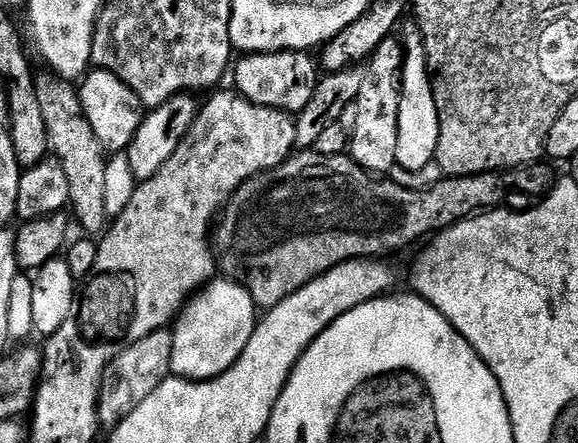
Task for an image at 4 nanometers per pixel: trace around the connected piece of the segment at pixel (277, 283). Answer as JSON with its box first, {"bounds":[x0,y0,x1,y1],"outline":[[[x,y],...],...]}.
{"bounds":[212,151,556,311],"outline":[[[313,151],[295,152],[280,167],[270,169],[267,173],[261,173],[252,179],[248,179],[226,202],[220,214],[220,220],[216,225],[216,240],[213,242],[212,248],[216,254],[216,265],[220,270],[221,276],[229,278],[236,284],[246,288],[254,300],[255,306],[259,310],[265,311],[272,308],[276,303],[280,303],[288,295],[300,291],[300,287],[304,287],[308,283],[315,281],[320,275],[324,275],[324,271],[332,271],[332,267],[336,267],[340,263],[363,259],[389,258],[389,253],[398,253],[405,245],[410,245],[413,241],[420,240],[421,237],[428,236],[427,238],[429,238],[441,230],[449,229],[457,221],[465,221],[475,216],[476,211],[489,211],[499,208],[505,202],[502,200],[506,197],[506,185],[511,185],[512,188],[519,189],[522,193],[527,193],[528,196],[534,197],[533,199],[541,198],[553,189],[556,174],[546,166],[546,163],[539,163],[537,165],[523,165],[520,169],[511,169],[506,172],[481,173],[480,175],[468,175],[467,177],[442,177],[438,179],[435,185],[430,185],[427,189],[409,189],[406,185],[397,185],[394,181],[386,180],[390,179],[379,179],[364,167],[357,165],[349,155],[320,155]]]}

